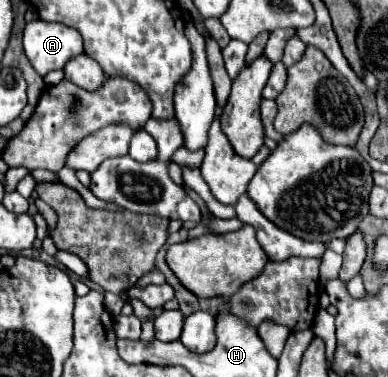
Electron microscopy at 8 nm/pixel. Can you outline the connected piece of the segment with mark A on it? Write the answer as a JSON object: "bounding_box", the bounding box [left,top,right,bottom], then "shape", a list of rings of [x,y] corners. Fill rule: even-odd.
{"bounding_box":[24,20,84,76],"shape":[[[32,20],[26,24],[24,50],[32,68],[40,76],[50,70],[60,70],[70,58],[84,52],[78,30],[44,20]]]}

